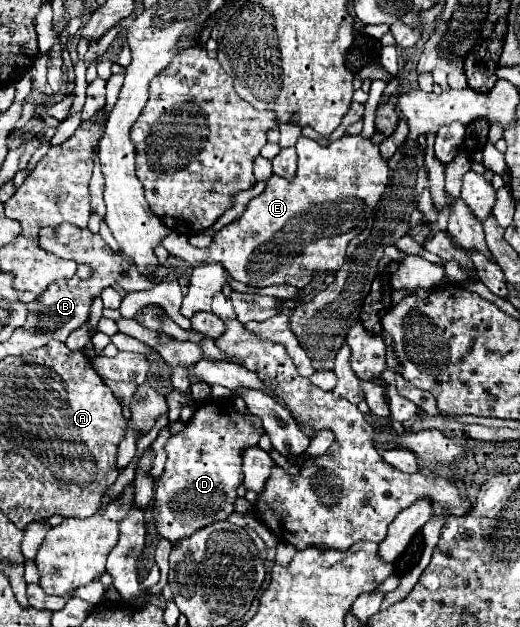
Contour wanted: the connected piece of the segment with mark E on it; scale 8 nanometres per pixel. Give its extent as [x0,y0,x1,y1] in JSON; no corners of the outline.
[208,136,388,290]

